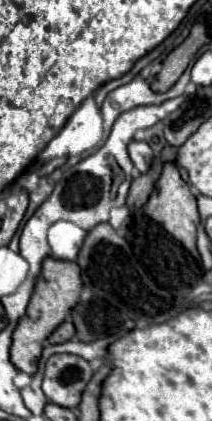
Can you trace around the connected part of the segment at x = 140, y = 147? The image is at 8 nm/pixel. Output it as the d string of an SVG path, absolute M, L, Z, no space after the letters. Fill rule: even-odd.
M131 142L129 144L129 158L133 162L133 166L143 174L149 170L151 162L153 162L153 150L149 148L147 142Z

